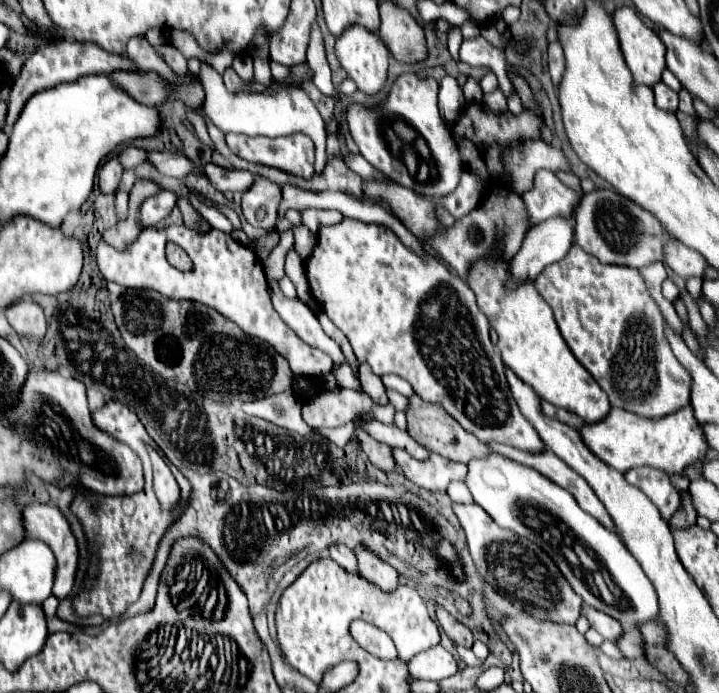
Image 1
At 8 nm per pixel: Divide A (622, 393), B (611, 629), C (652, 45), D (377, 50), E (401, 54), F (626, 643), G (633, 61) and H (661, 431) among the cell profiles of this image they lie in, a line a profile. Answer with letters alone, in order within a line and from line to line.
A
B
C G
D
E
F
H

